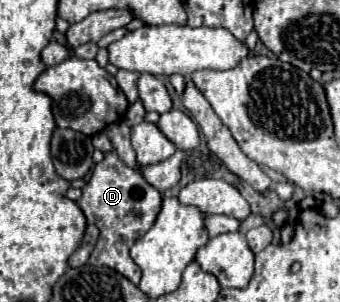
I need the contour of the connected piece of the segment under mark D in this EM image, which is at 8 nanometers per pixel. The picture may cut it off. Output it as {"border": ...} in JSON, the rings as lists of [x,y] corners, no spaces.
{"border":[[[106,153],[104,161],[92,169],[92,179],[82,189],[82,197],[78,199],[80,209],[84,211],[88,223],[94,223],[100,229],[100,239],[90,255],[90,265],[110,267],[124,277],[128,277],[134,285],[140,283],[140,269],[130,257],[130,247],[138,237],[142,237],[152,223],[162,205],[162,195],[140,175],[140,171],[124,165],[116,153]]]}

